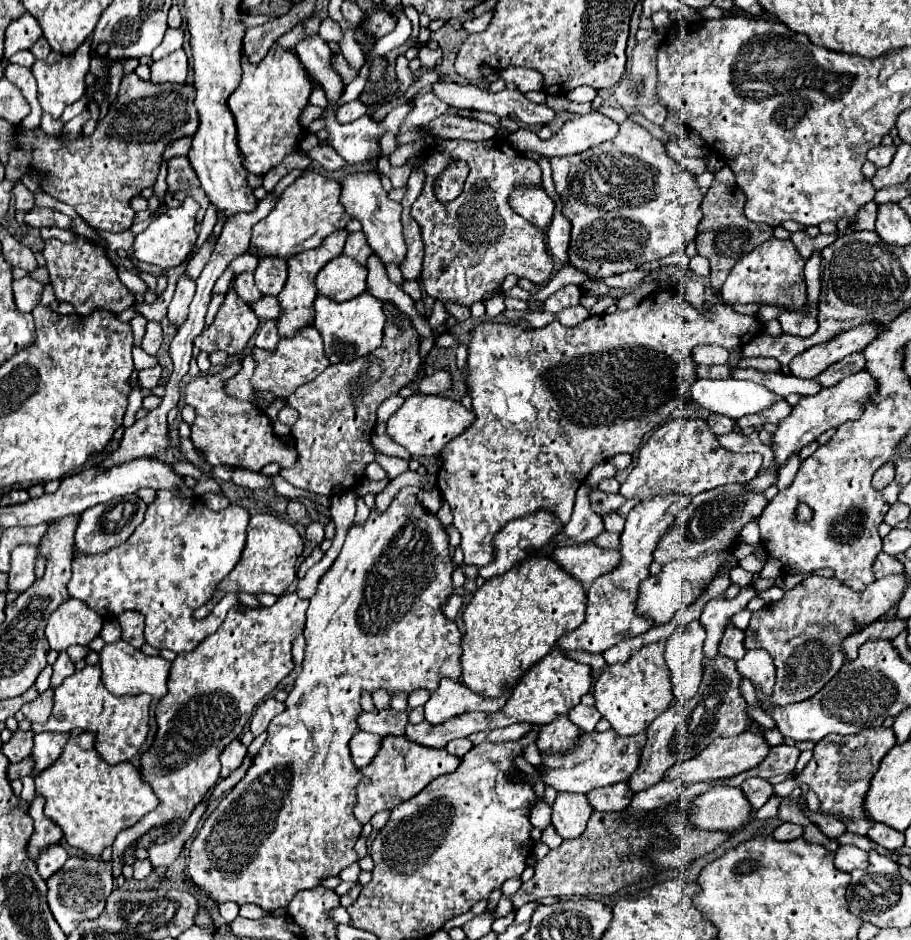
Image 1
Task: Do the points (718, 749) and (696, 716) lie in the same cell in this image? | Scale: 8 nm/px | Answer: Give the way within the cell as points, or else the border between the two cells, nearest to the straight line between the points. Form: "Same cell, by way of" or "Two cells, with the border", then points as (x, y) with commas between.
Two cells, with the border (664, 779), (665, 772), (673, 764), (690, 760), (692, 757), (697, 756), (713, 740), (739, 736), (739, 734), (746, 732), (748, 729)

